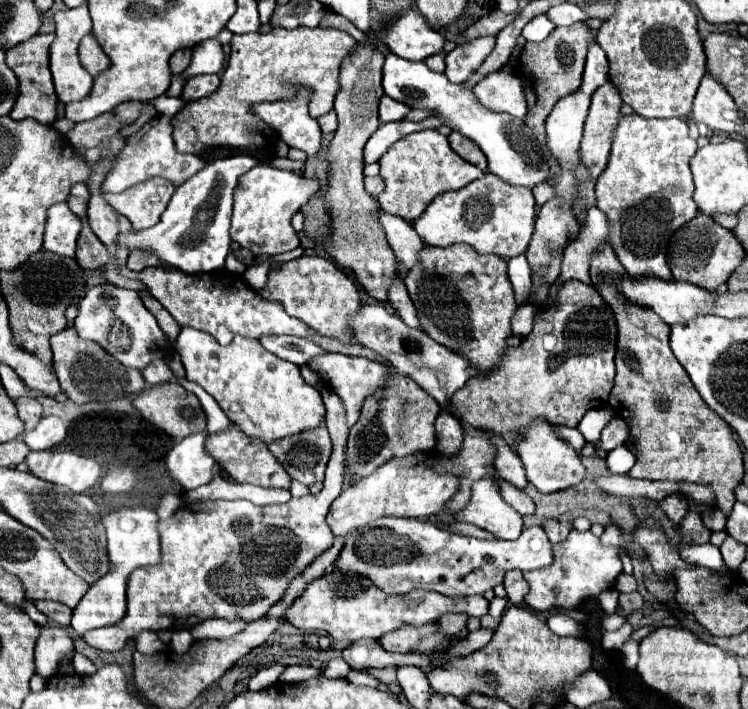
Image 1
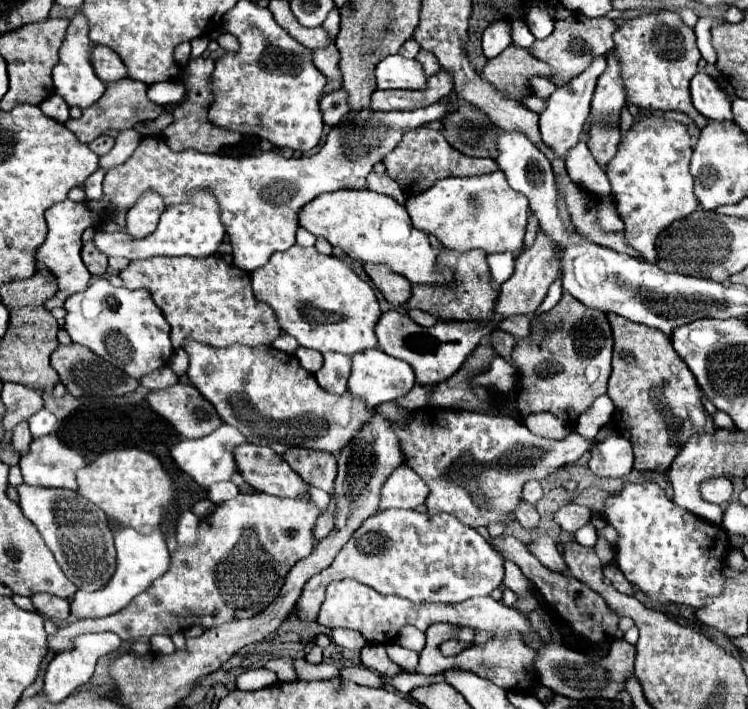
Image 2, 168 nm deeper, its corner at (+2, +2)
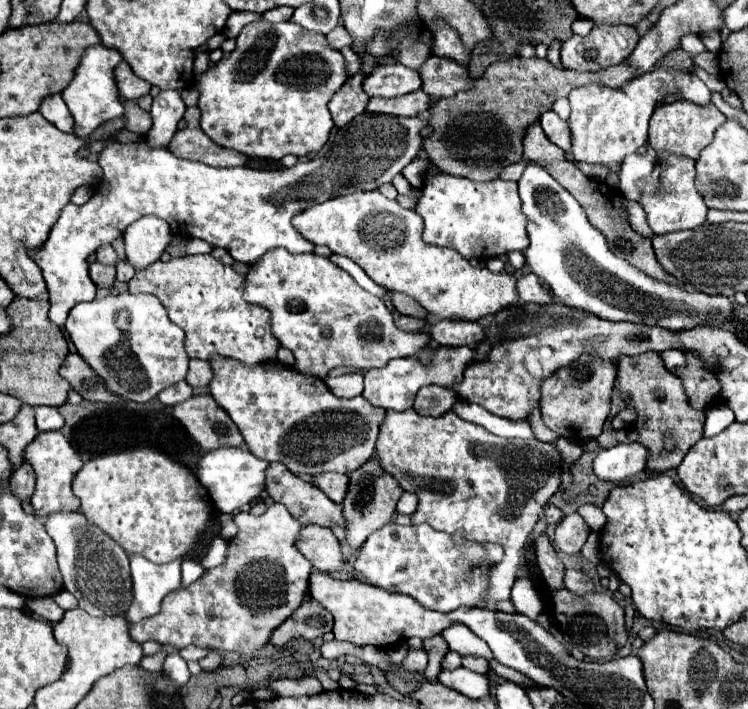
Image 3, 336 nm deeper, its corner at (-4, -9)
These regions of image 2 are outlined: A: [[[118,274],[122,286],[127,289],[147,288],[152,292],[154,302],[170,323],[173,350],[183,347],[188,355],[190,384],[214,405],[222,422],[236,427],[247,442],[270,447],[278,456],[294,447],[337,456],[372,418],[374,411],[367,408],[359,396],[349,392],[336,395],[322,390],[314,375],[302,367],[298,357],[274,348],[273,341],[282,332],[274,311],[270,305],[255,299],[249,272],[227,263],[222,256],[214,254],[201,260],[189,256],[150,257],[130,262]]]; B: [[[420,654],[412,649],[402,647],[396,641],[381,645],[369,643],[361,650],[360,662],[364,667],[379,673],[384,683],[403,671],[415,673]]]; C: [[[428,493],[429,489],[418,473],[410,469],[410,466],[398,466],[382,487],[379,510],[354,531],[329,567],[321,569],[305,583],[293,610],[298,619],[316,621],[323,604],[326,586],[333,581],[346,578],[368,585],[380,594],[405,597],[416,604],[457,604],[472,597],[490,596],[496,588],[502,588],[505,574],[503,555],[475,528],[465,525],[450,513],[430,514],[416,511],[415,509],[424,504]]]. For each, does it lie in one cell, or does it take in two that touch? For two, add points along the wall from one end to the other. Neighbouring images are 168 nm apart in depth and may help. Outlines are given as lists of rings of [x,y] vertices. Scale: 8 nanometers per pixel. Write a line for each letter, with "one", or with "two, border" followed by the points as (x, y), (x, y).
A: two, border (272, 345), (248, 346), (235, 343), (216, 347), (189, 339), (181, 346)
B: two, border (385, 645), (387, 656), (403, 670)
C: two, border (378, 510), (392, 507), (414, 510)

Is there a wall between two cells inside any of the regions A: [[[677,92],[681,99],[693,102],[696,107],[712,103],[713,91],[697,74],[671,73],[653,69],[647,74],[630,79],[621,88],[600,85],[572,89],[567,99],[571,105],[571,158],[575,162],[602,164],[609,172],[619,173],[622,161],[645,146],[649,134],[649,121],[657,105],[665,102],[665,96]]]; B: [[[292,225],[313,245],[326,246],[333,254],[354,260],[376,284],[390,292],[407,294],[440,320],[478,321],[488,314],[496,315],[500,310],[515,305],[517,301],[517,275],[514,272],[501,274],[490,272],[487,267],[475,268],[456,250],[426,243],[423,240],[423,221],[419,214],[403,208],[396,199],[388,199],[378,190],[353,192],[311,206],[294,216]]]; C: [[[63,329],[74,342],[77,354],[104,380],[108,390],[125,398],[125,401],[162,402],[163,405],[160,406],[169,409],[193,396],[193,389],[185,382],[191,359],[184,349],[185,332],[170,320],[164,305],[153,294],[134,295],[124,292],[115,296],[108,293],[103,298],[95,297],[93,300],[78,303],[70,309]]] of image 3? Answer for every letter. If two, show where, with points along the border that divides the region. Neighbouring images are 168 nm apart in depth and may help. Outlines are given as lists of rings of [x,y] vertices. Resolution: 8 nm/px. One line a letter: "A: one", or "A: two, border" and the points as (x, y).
A: one
B: one
C: two, border (184, 380), (181, 379), (162, 389), (156, 395), (156, 400)

